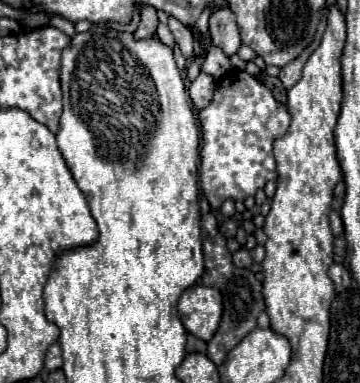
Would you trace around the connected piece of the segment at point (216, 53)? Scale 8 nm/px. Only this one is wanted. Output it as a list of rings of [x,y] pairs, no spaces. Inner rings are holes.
[[[211,46],[209,54],[205,56],[205,62],[203,62],[201,70],[211,74],[213,78],[221,78],[231,70],[231,62],[229,62],[229,58],[225,56],[225,52],[219,46]]]

